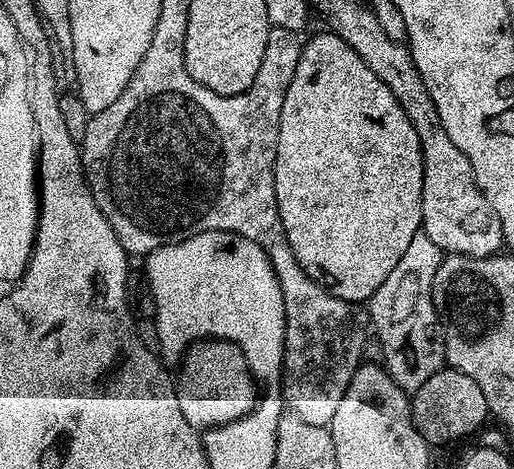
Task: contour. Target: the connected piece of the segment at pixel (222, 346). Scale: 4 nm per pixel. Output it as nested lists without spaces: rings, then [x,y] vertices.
[[[216,339],[206,340],[189,347],[189,352],[185,354],[180,362],[181,381],[177,385],[177,402],[183,411],[183,419],[191,423],[191,427],[198,431],[214,429],[227,423],[235,423],[243,419],[256,407],[259,396],[259,385],[253,382],[255,374],[247,363],[247,355],[230,341],[219,341]]]

